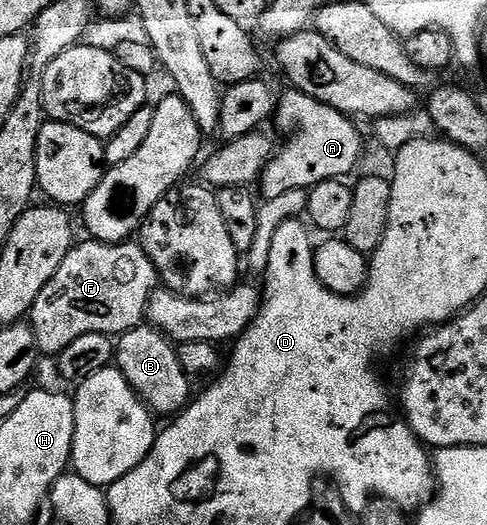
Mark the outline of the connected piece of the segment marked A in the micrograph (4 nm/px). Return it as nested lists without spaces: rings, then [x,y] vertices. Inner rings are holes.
[[[288,88],[284,95],[279,95],[275,106],[274,123],[284,134],[292,134],[288,138],[288,143],[284,147],[275,151],[274,157],[269,162],[264,174],[260,177],[258,190],[265,199],[271,200],[278,196],[283,196],[286,192],[294,189],[304,189],[309,191],[319,182],[326,180],[347,179],[348,173],[360,162],[360,153],[364,150],[364,142],[360,139],[360,134],[356,131],[357,123],[349,115],[342,113],[341,110],[330,108],[310,96],[306,96],[302,91],[295,88]]]

